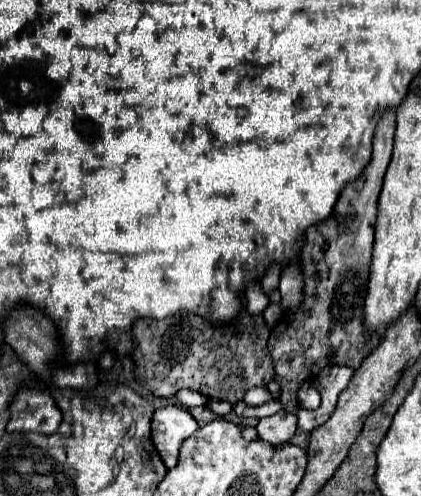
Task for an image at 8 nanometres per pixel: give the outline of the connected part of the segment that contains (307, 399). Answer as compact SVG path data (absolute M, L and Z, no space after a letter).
M304 382L304 384L300 386L300 390L298 390L298 402L300 402L302 408L308 408L308 410L318 408L318 404L320 404L320 394L318 394L318 390L316 390L312 384Z

